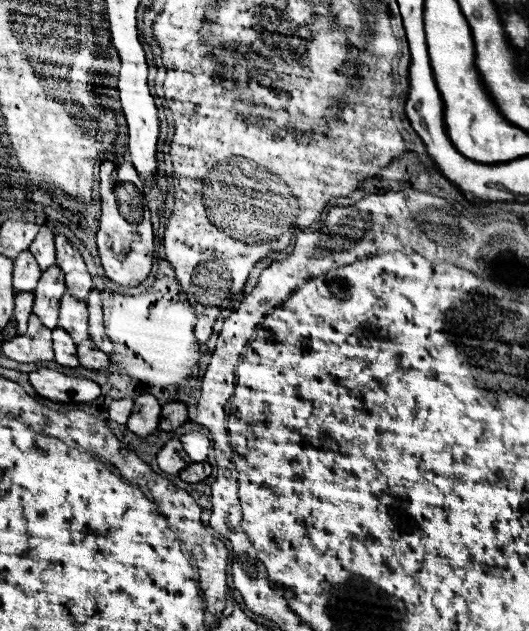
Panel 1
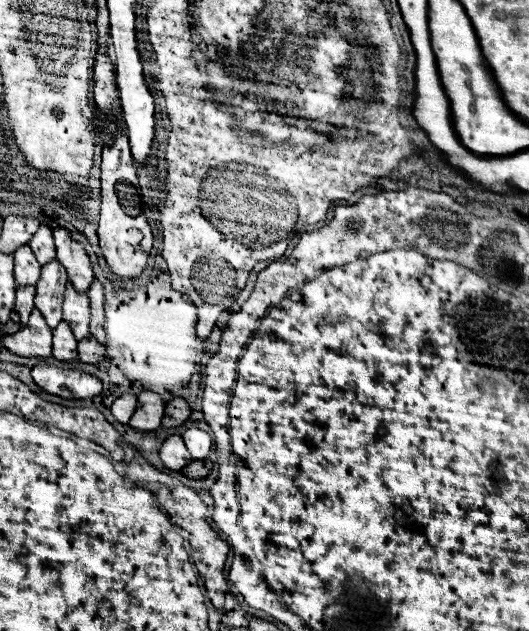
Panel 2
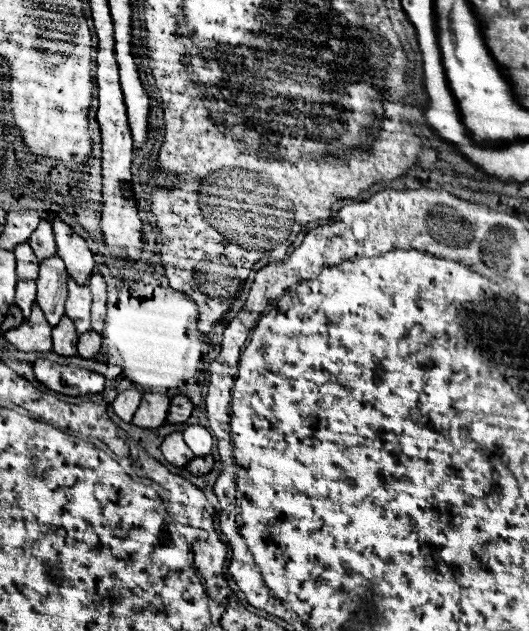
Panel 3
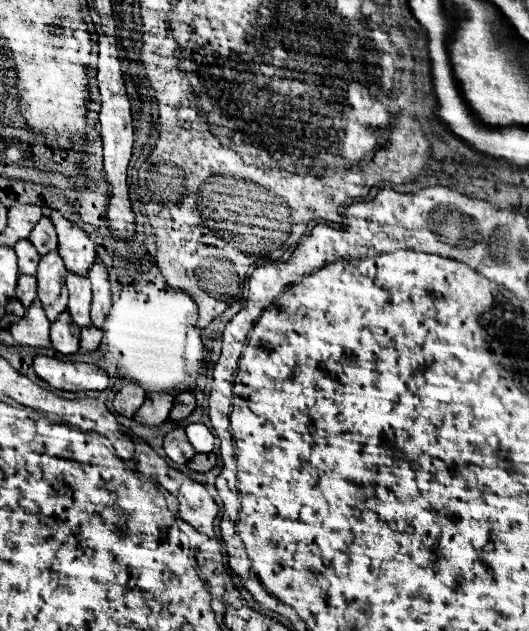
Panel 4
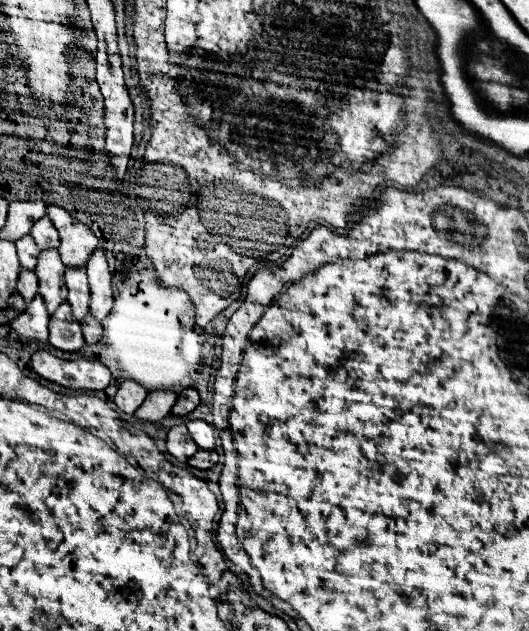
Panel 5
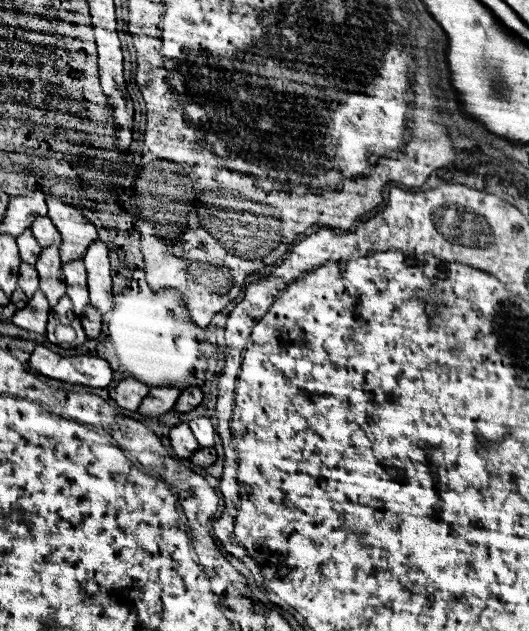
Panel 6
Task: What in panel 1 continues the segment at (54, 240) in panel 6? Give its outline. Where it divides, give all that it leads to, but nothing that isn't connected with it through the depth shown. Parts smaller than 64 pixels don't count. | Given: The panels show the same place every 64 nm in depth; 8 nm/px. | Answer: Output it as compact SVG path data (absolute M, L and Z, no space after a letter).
M40 226L38 236L34 238L34 242L30 244L30 252L34 254L34 258L38 260L40 268L46 270L50 266L56 264L56 252L54 252L54 234L46 228Z

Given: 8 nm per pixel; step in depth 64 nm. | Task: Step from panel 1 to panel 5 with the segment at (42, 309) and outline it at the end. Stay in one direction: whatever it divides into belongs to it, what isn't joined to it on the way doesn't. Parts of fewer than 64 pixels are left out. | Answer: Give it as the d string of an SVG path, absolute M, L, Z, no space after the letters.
M56 248L40 252L38 264L36 264L36 274L40 282L38 292L42 294L50 314L54 314L54 310L66 300L66 294L68 294L66 284L62 280L64 270L66 266L60 262L60 254Z

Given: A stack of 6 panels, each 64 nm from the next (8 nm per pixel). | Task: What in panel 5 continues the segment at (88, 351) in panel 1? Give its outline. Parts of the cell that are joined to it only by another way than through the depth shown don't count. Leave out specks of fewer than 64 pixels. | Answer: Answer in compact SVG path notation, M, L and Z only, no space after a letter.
M90 312L86 314L86 318L82 322L82 332L84 332L86 344L96 344L102 338L102 326Z

